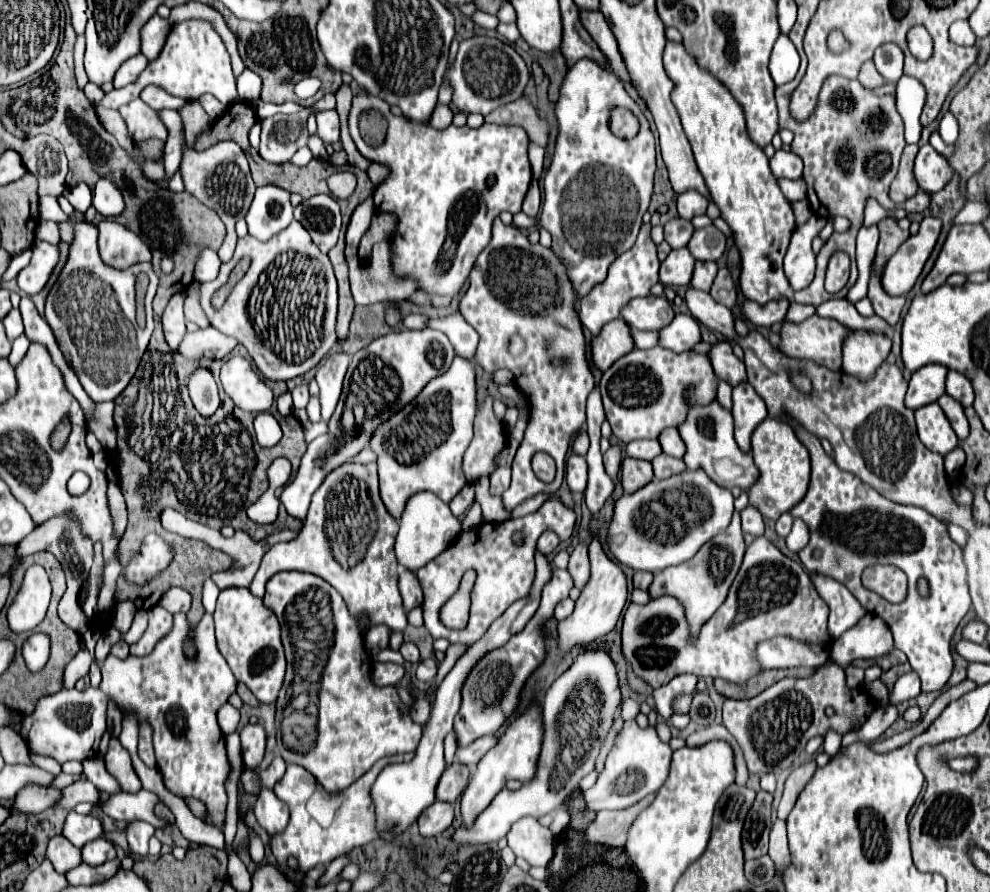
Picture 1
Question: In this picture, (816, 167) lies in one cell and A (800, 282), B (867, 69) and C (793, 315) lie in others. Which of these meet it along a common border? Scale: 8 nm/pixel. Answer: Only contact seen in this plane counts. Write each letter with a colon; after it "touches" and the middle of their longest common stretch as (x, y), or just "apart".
A: touches (813, 277)
B: touches (869, 87)
C: touches (804, 303)

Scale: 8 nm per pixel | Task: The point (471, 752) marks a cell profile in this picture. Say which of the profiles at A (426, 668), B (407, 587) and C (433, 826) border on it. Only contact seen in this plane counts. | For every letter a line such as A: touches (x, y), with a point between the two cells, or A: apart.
A: apart
B: apart
C: apart

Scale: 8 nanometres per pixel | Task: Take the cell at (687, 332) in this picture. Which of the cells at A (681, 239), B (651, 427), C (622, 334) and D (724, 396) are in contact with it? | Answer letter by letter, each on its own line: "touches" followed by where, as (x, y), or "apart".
A: apart
B: touches (675, 351)
C: apart
D: apart

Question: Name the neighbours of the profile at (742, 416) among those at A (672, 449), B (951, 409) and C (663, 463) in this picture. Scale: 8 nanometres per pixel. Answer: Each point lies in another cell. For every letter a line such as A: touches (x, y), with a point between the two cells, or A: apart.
A: apart
B: apart
C: apart

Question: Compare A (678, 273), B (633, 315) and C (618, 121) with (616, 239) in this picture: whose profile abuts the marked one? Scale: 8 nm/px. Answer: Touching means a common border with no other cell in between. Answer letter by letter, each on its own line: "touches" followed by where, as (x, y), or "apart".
A: apart
B: apart
C: touches (631, 114)

